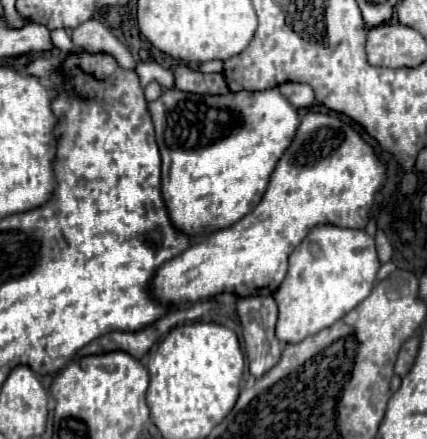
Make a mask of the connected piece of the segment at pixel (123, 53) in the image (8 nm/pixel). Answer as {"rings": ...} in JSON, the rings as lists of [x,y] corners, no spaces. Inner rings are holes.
{"rings":[[[86,20],[84,24],[80,24],[72,32],[72,42],[74,42],[76,48],[88,50],[88,52],[108,52],[108,54],[112,54],[124,70],[136,68],[136,60],[134,60],[132,52],[122,42],[118,42],[108,32],[108,28],[98,20]]]}

